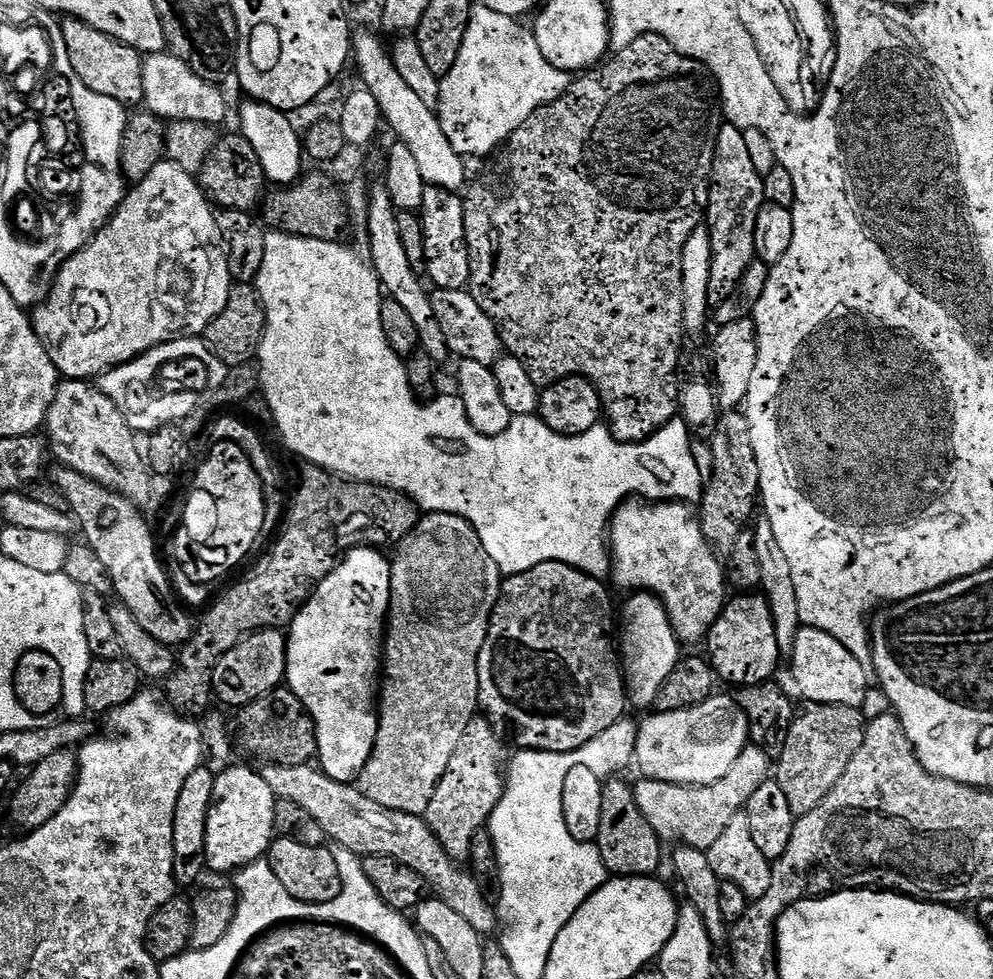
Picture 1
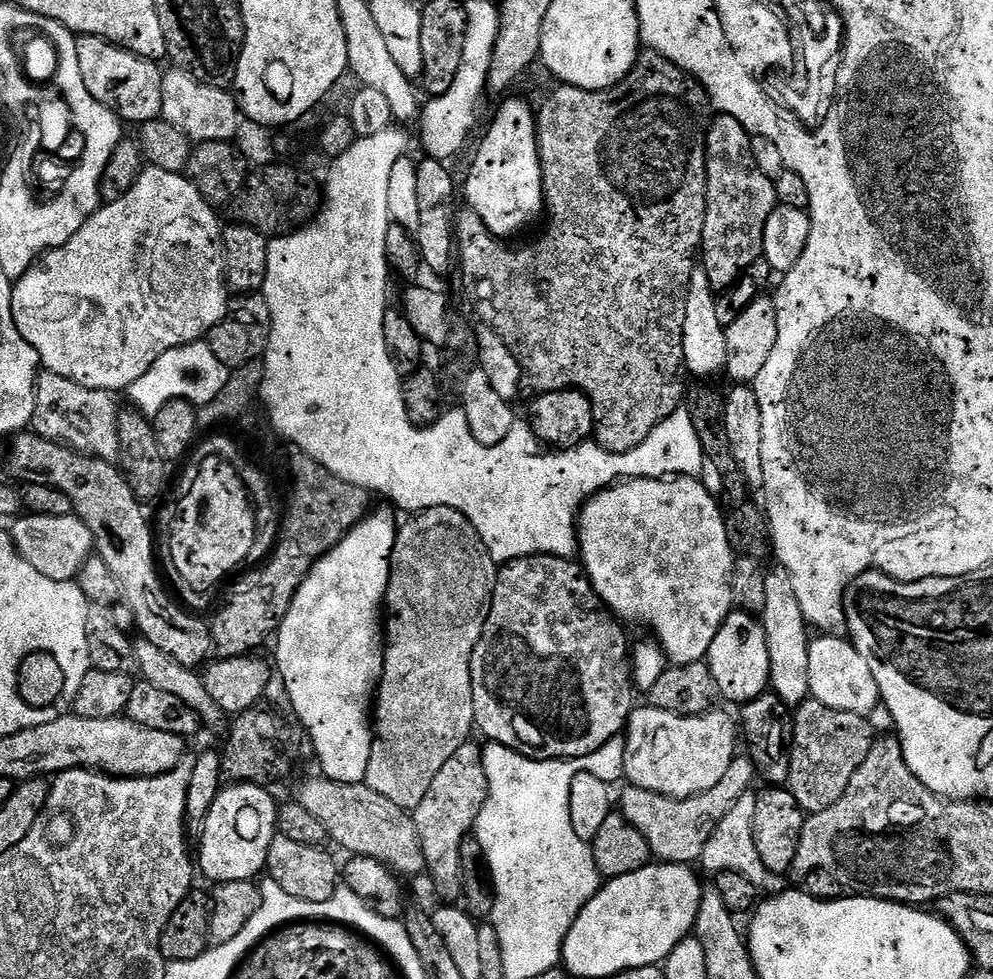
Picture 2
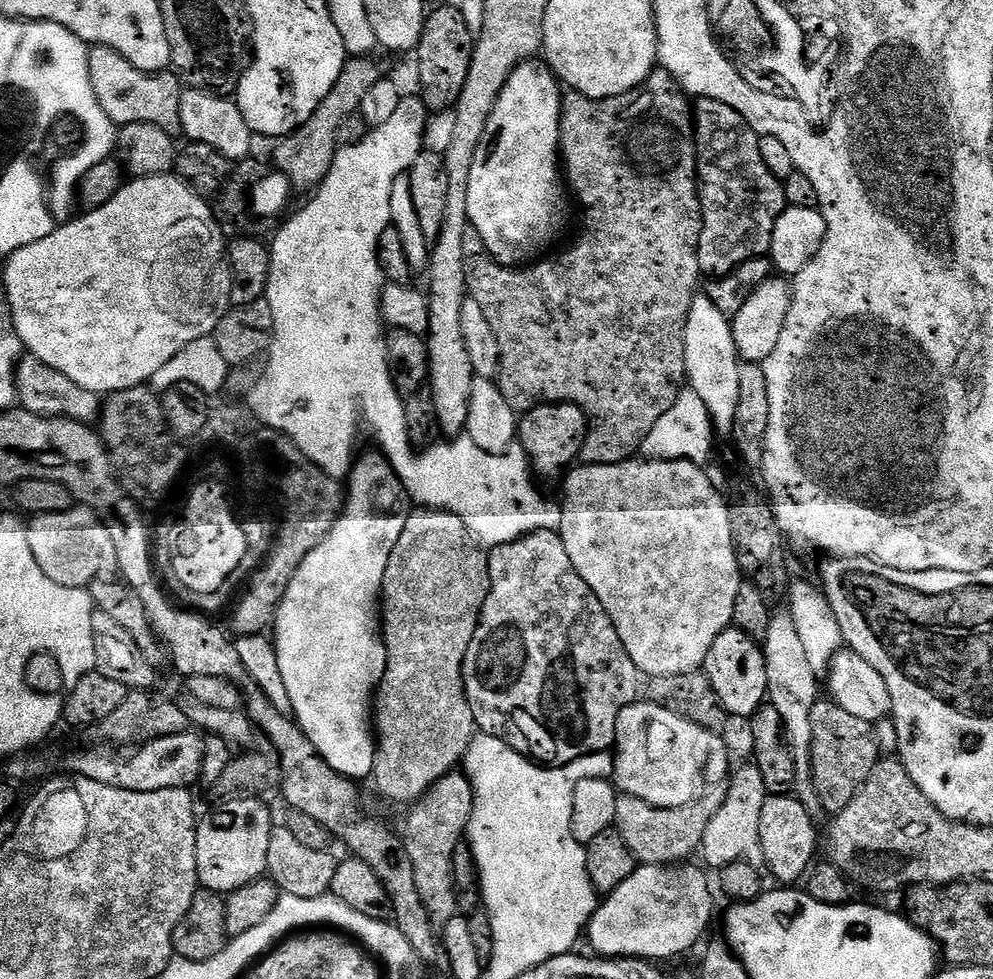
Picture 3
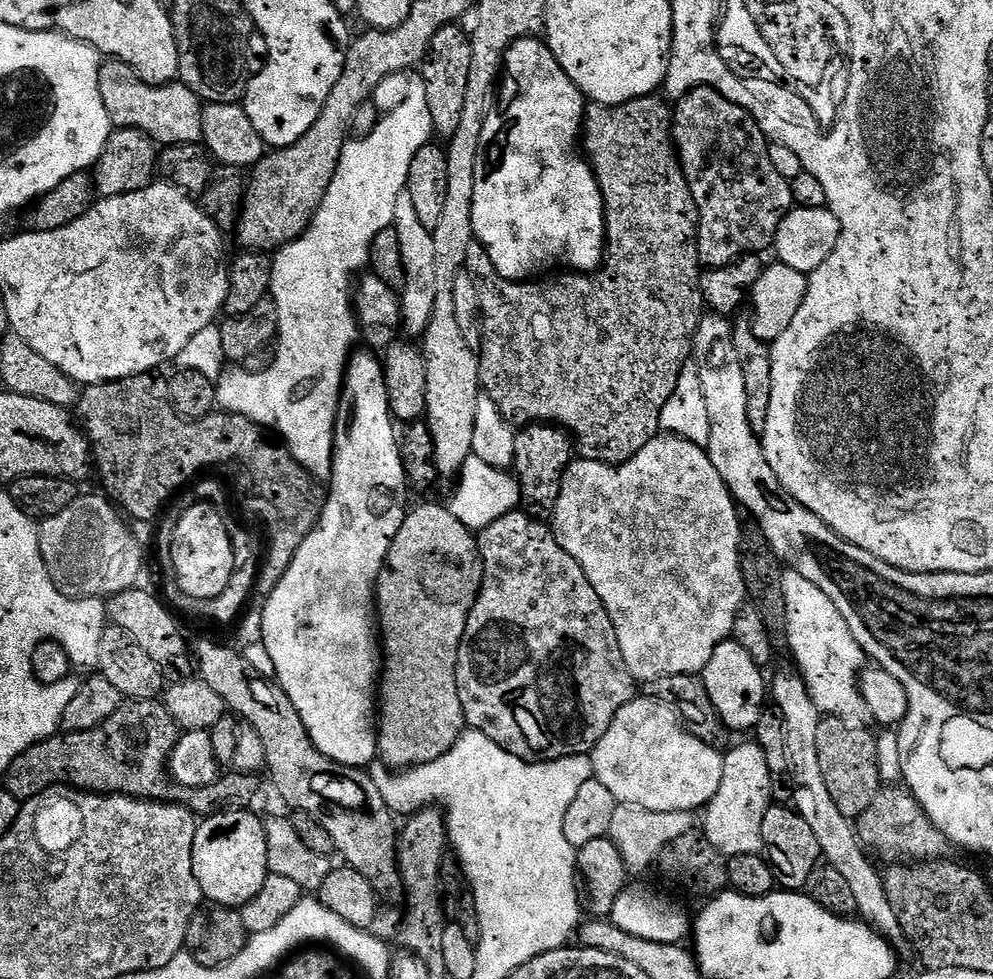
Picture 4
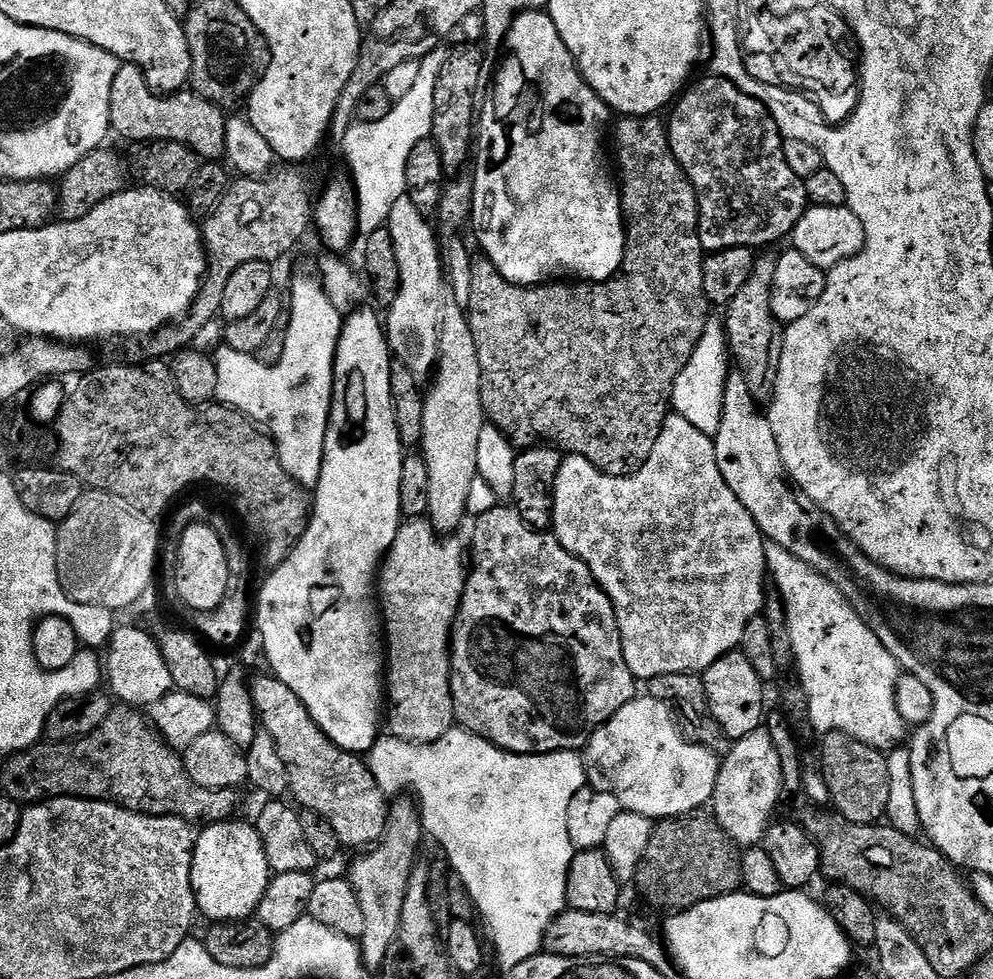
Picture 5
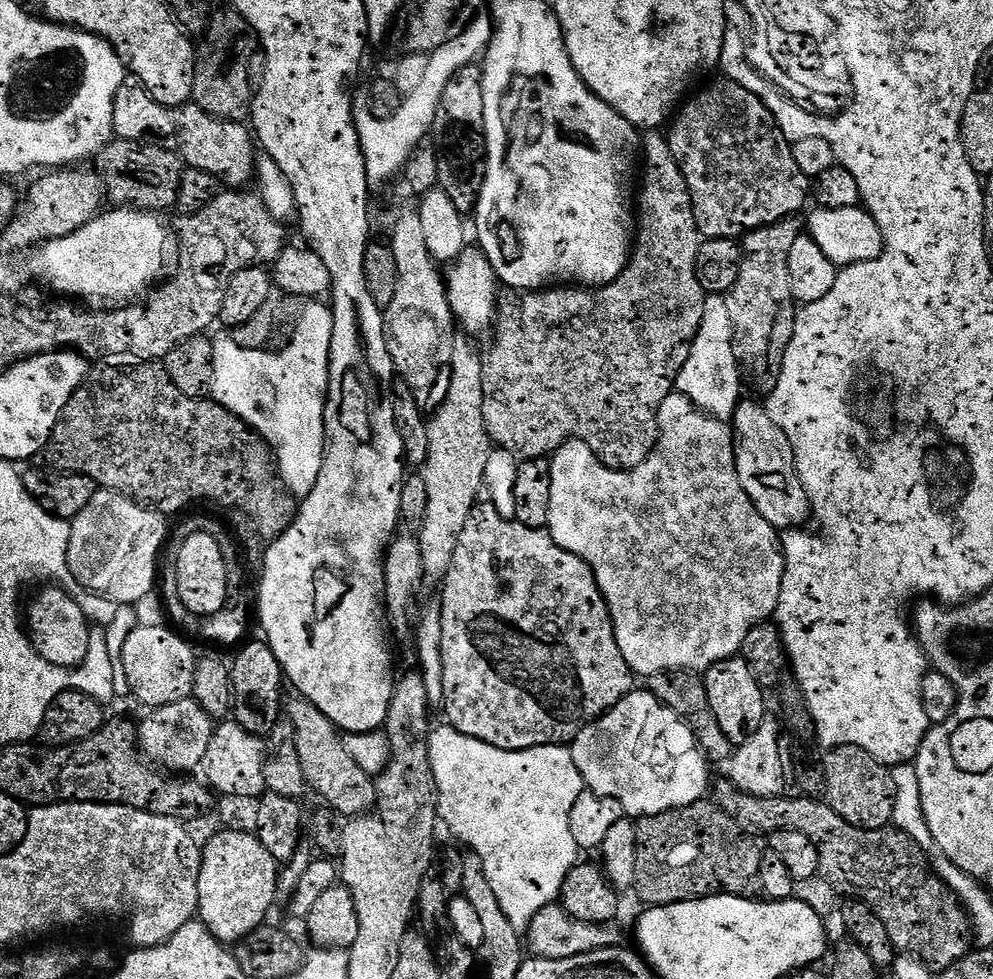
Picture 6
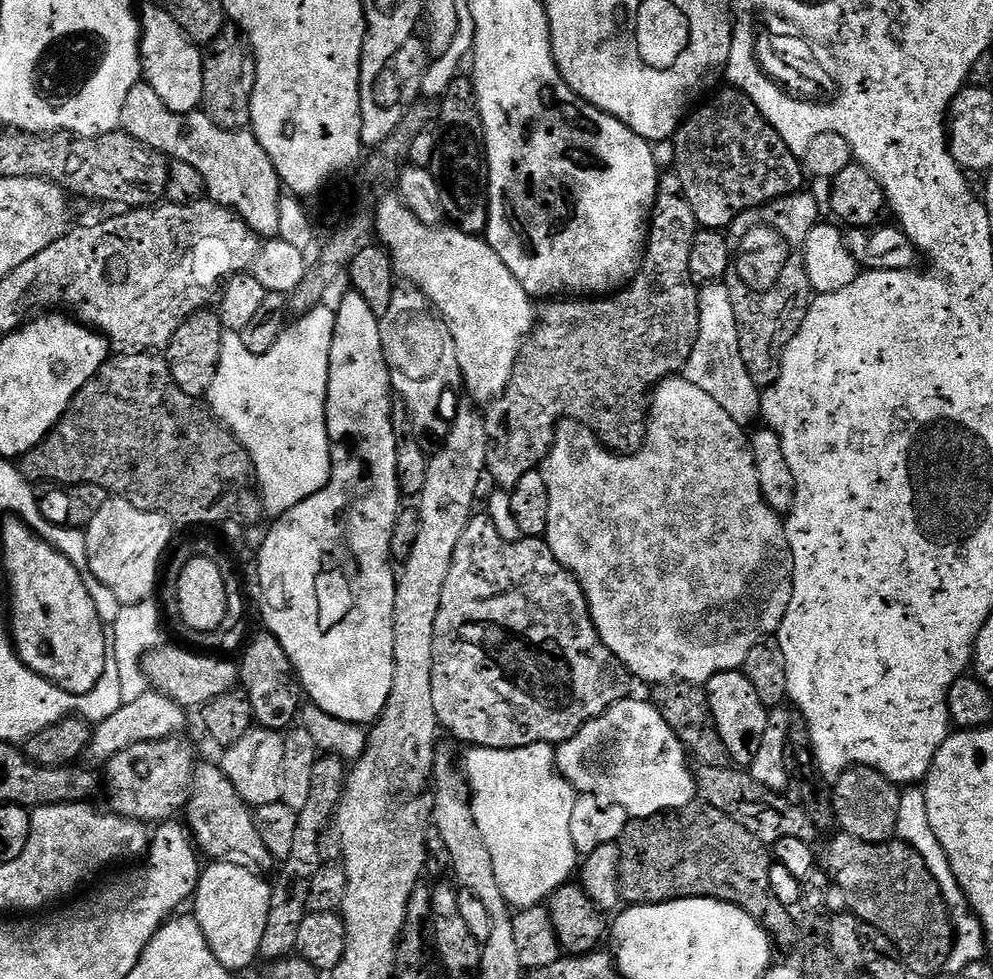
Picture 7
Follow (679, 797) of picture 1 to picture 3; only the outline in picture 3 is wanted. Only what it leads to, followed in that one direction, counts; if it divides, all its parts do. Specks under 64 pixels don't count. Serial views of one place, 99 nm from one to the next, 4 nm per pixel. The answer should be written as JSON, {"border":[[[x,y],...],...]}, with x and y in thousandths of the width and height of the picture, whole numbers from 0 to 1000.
{"border":[[[717,803],[703,817],[678,825],[660,825],[655,823],[655,819],[647,819],[647,815],[624,811],[618,846],[630,860],[630,864],[634,864],[638,876],[645,883],[681,885],[692,879],[697,869],[700,871],[704,867],[707,852],[711,852],[715,836],[723,831],[732,810],[732,804]]]}

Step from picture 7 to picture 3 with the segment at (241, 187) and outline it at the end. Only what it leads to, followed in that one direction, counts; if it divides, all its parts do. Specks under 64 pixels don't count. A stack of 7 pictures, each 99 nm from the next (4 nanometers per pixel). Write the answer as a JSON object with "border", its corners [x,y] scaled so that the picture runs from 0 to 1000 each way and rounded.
{"border":[[[100,47],[94,48],[90,52],[89,67],[91,69],[91,84],[95,88],[95,96],[103,108],[103,112],[107,112],[107,116],[113,122],[114,127],[124,129],[126,127],[147,125],[174,137],[182,134],[181,96],[183,93],[183,83],[176,73],[144,74],[136,69],[131,63],[127,63],[127,59],[123,59],[123,55]]]}

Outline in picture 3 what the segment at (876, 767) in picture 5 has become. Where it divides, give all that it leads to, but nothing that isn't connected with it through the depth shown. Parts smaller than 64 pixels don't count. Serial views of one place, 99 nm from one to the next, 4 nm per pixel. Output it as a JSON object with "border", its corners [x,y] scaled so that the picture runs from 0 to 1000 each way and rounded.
{"border":[[[837,713],[823,714],[816,729],[818,762],[816,765],[816,796],[822,812],[826,814],[827,826],[834,831],[846,829],[856,823],[864,807],[875,795],[888,769],[882,757],[879,740],[848,725]]]}

